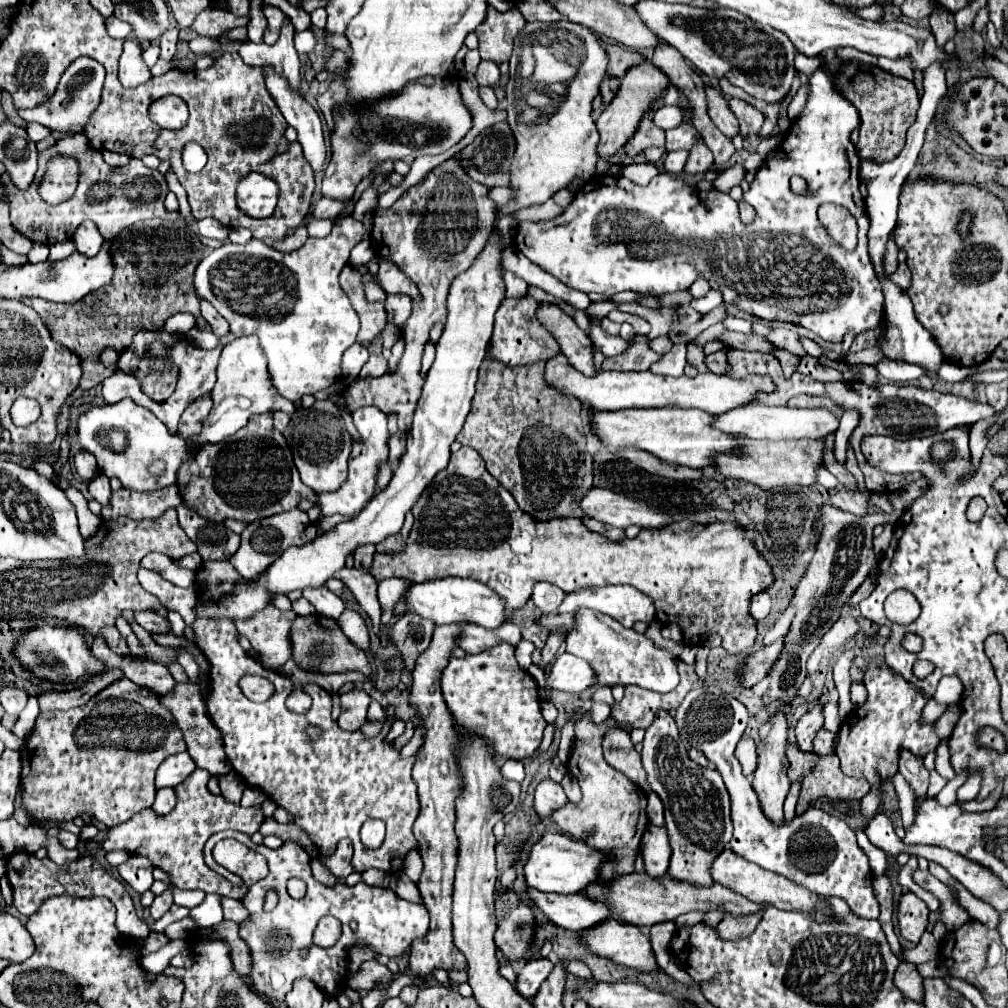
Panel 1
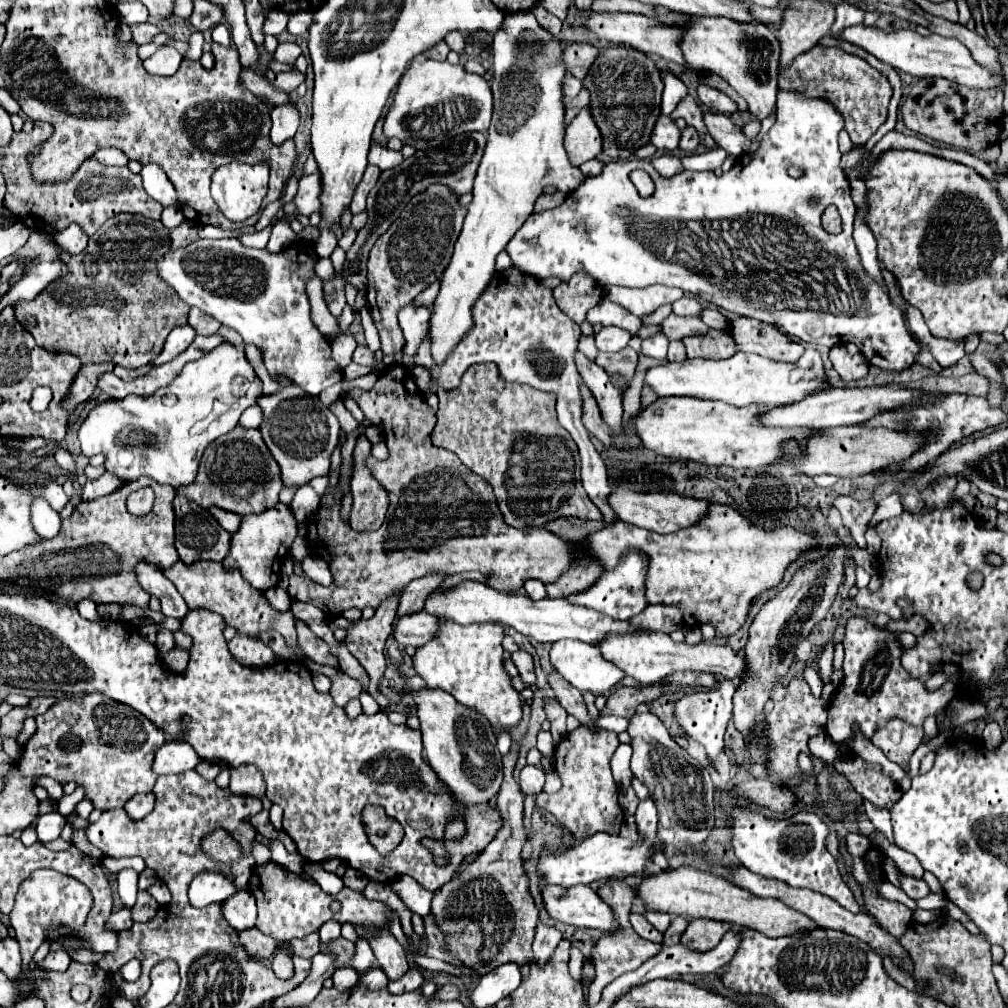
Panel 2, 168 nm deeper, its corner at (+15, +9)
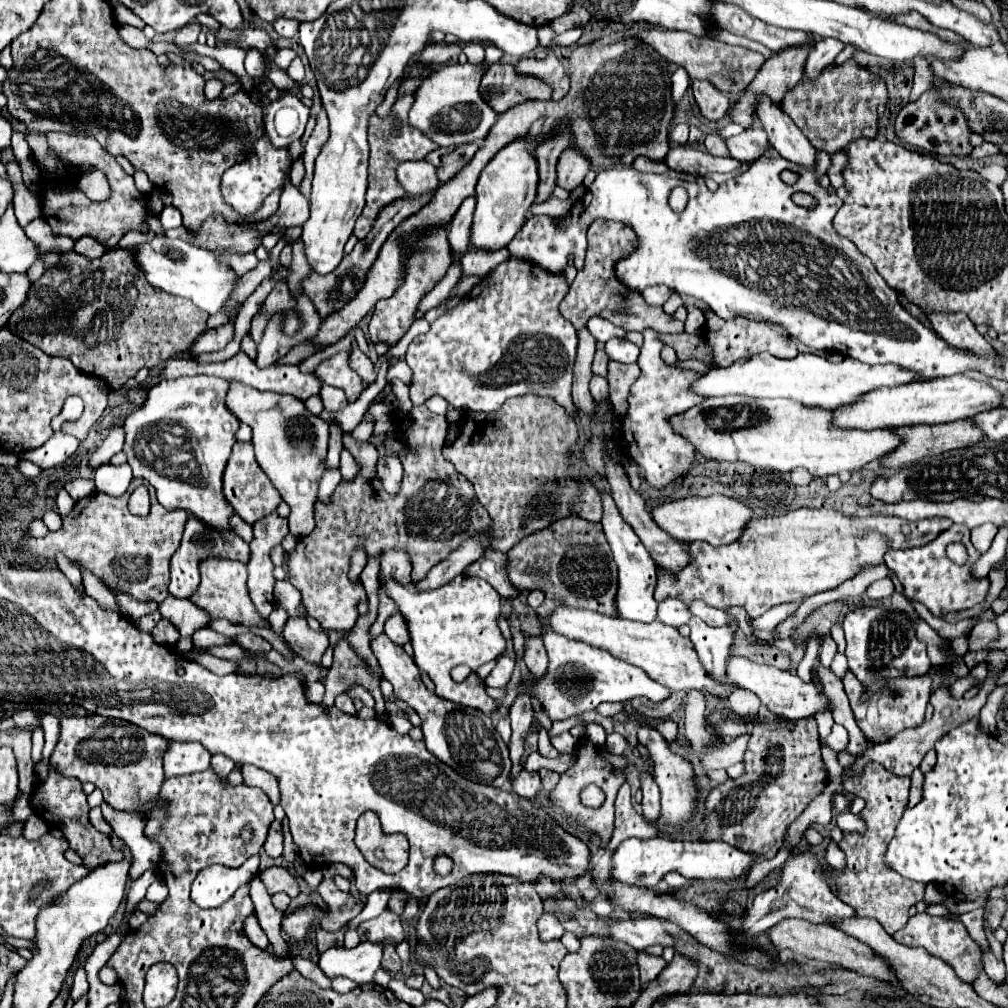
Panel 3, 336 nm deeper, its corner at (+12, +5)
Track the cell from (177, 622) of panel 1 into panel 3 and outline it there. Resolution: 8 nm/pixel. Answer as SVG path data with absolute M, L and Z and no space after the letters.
M112 591L112 593L116 595L122 613L128 615L130 619L134 619L134 621L140 619L140 617L144 617L144 615L148 615L148 613L154 613L158 609L158 603L154 603L154 601L152 603L138 603L136 599L130 599L128 595L116 593L116 591Z

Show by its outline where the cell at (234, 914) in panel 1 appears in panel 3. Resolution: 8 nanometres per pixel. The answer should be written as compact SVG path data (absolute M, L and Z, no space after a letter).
M254 913L246 917L246 921L244 921L244 933L246 933L246 937L248 937L256 947L260 947L260 949L266 949L266 947L268 947L268 937L266 937L264 931L260 929L258 919L256 919Z

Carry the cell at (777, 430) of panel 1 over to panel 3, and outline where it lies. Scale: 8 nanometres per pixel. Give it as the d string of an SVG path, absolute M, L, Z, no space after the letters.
M966 375L938 377L926 381L914 381L898 387L880 387L860 395L848 405L840 405L832 411L832 425L838 429L888 429L918 423L950 423L958 419L968 419L980 409L998 407L1000 393L986 383L974 381Z

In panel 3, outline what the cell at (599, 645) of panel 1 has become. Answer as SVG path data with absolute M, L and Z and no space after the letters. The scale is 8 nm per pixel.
M734 655L734 657L728 657L726 675L734 685L754 691L760 697L760 701L776 715L782 715L788 719L800 719L800 717L810 717L824 707L828 709L828 699L816 689L816 685L802 681L792 671L782 671L782 669L776 669L770 665L760 665L760 663L746 659L746 657Z

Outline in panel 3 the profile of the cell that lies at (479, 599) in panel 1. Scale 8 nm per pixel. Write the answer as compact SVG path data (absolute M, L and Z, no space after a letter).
M568 605L556 607L556 611L548 617L548 629L564 635L566 639L584 641L596 649L608 651L612 657L618 657L626 663L632 663L640 669L644 669L654 681L660 681L670 691L692 691L692 689L708 689L712 695L726 697L730 689L736 685L718 685L708 677L704 667L700 665L700 659L696 657L696 651L690 643L690 639L682 637L674 627L664 625L660 621L652 623L640 623L640 621L628 621L620 617L608 617L600 615L588 609L574 609Z

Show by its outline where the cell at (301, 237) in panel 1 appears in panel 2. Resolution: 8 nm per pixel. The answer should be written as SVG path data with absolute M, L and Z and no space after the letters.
M271 227L263 229L263 231L257 231L253 235L243 235L239 241L245 245L245 247L255 247L255 249L265 249L267 241L269 241L269 235L271 235Z

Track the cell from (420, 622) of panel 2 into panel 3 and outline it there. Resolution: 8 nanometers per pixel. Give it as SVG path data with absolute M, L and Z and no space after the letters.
M400 613L388 617L388 621L386 621L386 625L384 625L384 633L390 637L390 641L392 641L394 645L400 645L400 647L402 647L402 645L410 643L408 625L406 625L406 621L404 621L404 617L402 617Z

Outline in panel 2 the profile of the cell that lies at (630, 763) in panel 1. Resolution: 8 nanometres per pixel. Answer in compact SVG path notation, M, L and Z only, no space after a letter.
M553 671L549 675L549 687L553 689L555 697L565 707L565 711L569 715L577 717L581 725L587 725L587 727L593 727L595 725L595 721L591 721L589 715L587 715L587 709L585 709L585 703L583 703L581 693L577 693L577 689L573 685L569 685L557 671Z

